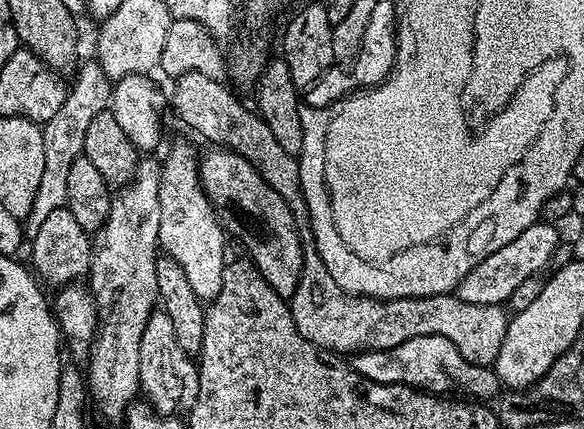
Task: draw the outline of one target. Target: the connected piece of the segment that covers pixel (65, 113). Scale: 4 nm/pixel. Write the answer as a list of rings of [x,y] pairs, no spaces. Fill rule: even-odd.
[[[95,59],[77,68],[70,81],[70,88],[62,107],[46,122],[43,122],[44,130],[44,154],[46,155],[46,167],[42,170],[42,180],[38,186],[38,195],[34,195],[34,205],[30,207],[28,217],[23,218],[22,233],[25,238],[38,235],[38,227],[42,227],[44,220],[54,211],[65,208],[66,178],[74,159],[84,156],[84,144],[86,143],[86,127],[90,127],[90,119],[94,115],[105,112],[112,103],[113,78],[107,77],[102,67]]]

